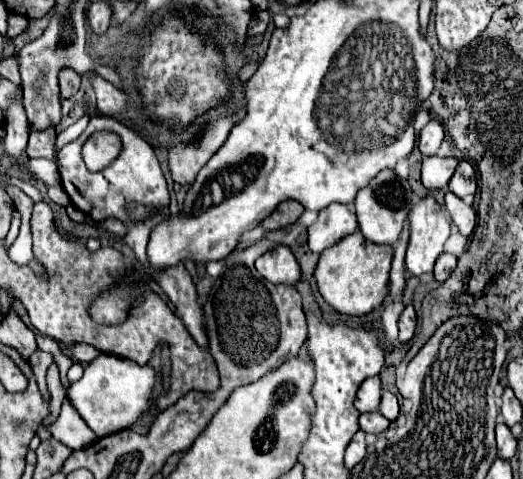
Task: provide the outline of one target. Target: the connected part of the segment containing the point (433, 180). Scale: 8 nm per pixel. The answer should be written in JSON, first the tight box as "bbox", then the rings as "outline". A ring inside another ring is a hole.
{"bbox":[422,157,458,189],"outline":[[[424,157],[422,161],[422,183],[426,189],[442,189],[448,185],[458,165],[456,157]]]}

